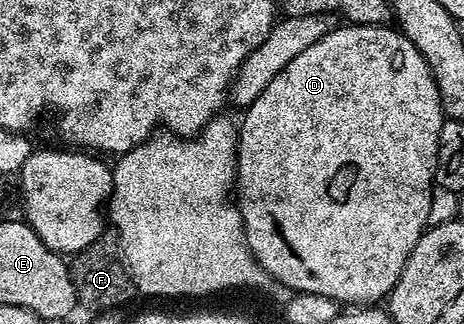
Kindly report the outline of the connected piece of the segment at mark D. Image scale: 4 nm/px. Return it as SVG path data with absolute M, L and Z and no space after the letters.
M346 23L343 24L343 26L343 29L336 29L336 27L331 28L322 38L316 40L316 43L305 48L304 51L300 52L300 55L296 55L296 57L292 59L270 83L268 83L264 91L261 91L259 97L244 109L238 131L236 204L239 211L242 212L246 242L252 251L254 259L260 263L260 267L264 267L264 271L268 271L268 275L273 277L275 281L280 282L281 285L286 285L294 293L322 295L346 307L370 307L375 303L381 302L378 301L381 297L382 300L389 298L392 287L396 287L396 279L400 279L400 271L404 271L404 263L408 263L408 255L412 255L412 247L416 247L416 243L421 239L424 230L428 226L428 207L432 207L432 195L430 193L436 188L434 168L438 162L438 144L440 143L440 131L442 130L444 114L442 112L442 104L440 103L440 91L432 79L432 71L428 67L424 55L420 55L420 51L416 51L416 47L401 31L394 27L386 29L390 27L387 27L385 24L355 25L353 23Z

